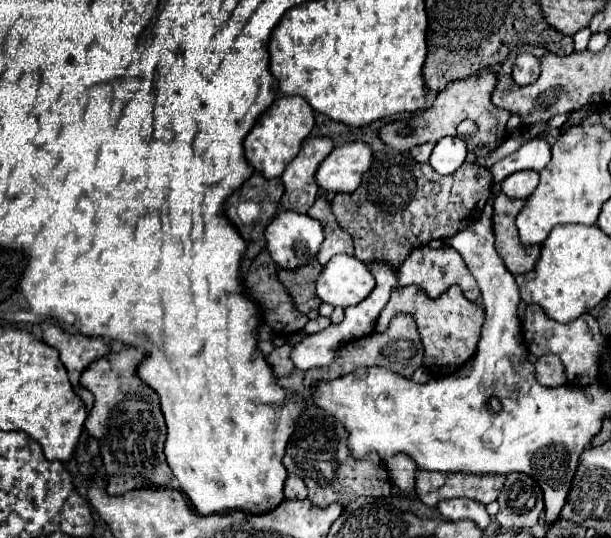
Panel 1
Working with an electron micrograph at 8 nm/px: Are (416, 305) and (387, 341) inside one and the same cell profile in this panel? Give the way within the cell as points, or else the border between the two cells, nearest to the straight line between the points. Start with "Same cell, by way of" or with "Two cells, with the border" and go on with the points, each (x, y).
Two cells, with the border (375, 331), (385, 332), (389, 328), (389, 323), (398, 314), (411, 314), (422, 337), (422, 344), (424, 345), (423, 361)

